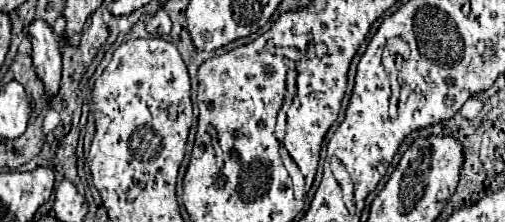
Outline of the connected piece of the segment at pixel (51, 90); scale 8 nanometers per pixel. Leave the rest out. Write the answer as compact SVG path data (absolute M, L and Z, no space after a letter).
M35 19L27 27L27 37L33 45L33 67L39 79L45 85L47 97L53 99L59 93L61 81L61 37L53 33L53 29L45 23Z

